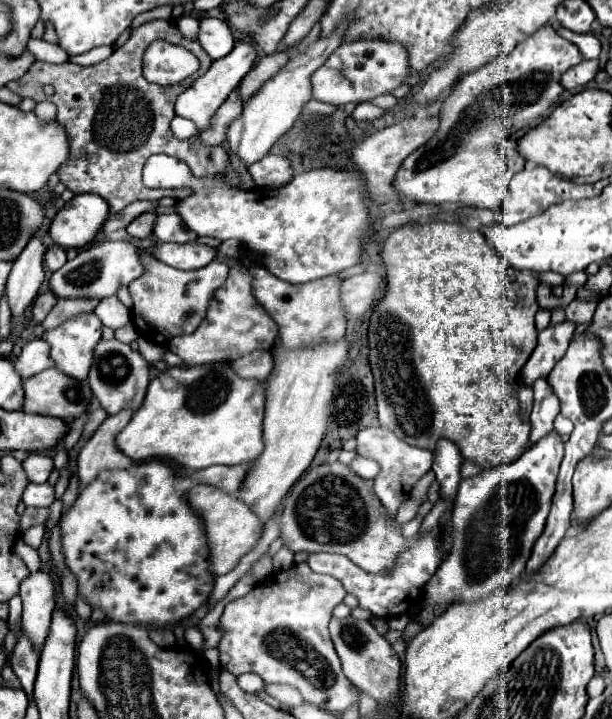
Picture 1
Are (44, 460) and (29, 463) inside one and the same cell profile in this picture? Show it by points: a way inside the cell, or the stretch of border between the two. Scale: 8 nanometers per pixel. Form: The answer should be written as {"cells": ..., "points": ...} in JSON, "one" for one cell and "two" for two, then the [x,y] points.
{"cells":"one","points":[[36,463]]}

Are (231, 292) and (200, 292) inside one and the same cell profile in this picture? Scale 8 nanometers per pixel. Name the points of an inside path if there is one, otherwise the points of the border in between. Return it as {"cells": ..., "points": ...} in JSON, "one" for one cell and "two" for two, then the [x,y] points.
{"cells":"two","points":[[194,331],[204,322],[216,291],[219,291],[220,287],[223,287],[224,283],[226,283],[230,272],[229,266]]}

